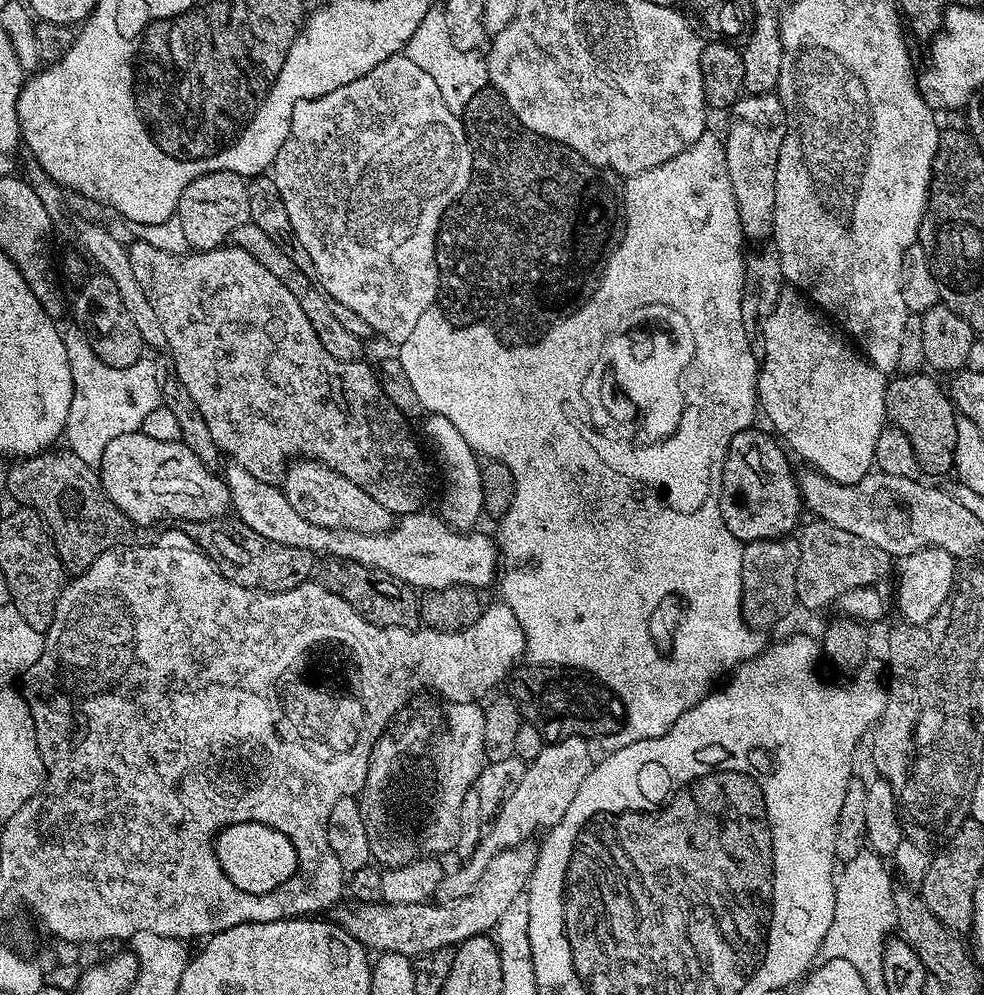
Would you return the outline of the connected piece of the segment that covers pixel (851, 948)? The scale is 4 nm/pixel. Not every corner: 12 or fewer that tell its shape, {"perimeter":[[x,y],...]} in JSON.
{"perimeter":[[871,850],[843,861],[819,959],[883,977],[893,873]]}

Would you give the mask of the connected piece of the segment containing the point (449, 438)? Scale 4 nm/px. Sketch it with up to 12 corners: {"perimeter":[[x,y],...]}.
{"perimeter":[[450,418],[423,424],[444,484],[442,519],[475,529],[484,510],[478,454]]}

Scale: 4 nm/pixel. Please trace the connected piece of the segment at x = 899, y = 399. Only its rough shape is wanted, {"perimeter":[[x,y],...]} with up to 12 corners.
{"perimeter":[[924,370],[893,375],[887,423],[925,477],[951,473],[956,405]]}

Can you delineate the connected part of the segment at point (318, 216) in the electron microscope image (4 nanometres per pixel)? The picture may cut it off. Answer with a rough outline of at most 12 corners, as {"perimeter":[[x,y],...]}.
{"perimeter":[[408,55],[298,102],[270,175],[319,287],[392,346],[472,182]]}

